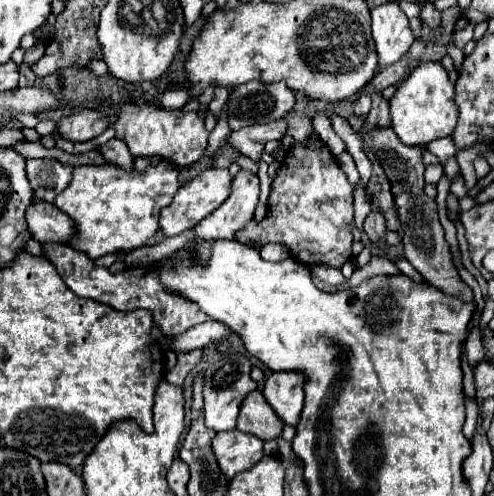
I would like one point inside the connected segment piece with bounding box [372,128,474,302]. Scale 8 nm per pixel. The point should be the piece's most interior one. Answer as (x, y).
(424, 245)

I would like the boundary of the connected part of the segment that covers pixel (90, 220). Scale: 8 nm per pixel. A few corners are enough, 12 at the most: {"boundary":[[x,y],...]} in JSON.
{"boundary":[[76,166],[54,202],[92,260],[142,248],[180,188],[142,172]]}

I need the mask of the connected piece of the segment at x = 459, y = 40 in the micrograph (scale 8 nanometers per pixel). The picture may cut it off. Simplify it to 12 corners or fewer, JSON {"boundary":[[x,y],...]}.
{"boundary":[[472,26],[454,32],[454,46],[464,48],[472,40]]}

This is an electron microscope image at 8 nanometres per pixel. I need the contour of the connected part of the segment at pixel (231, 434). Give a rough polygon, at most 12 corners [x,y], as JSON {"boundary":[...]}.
{"boundary":[[240,430],[216,434],[212,452],[232,480],[264,456],[264,442]]}

